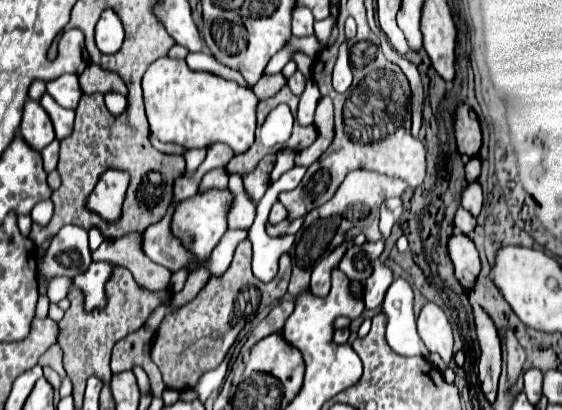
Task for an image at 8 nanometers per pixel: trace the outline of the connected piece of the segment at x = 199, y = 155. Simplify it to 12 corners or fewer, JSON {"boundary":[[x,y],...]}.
{"boundary":[[189,149],[185,175],[193,175],[205,161],[205,149]]}

